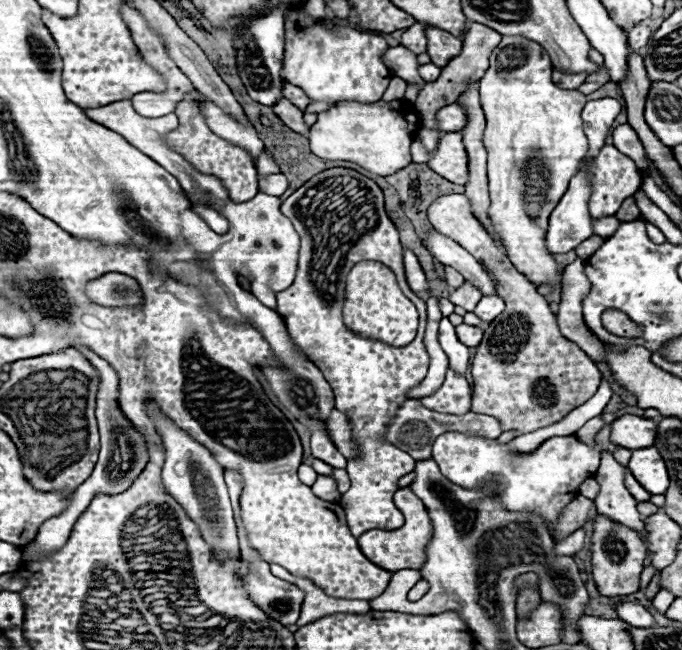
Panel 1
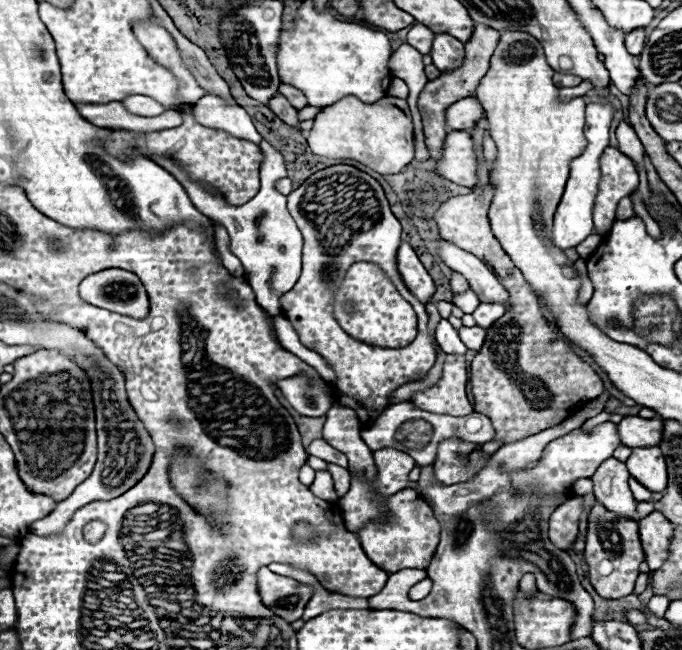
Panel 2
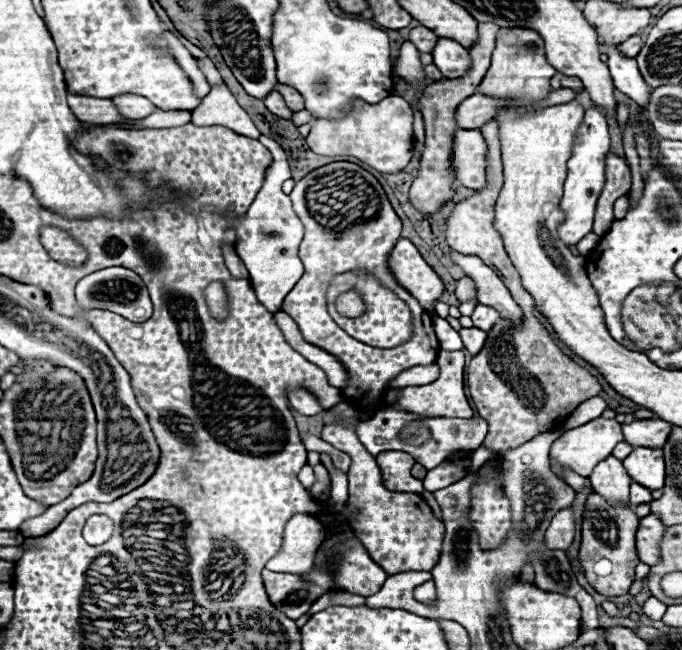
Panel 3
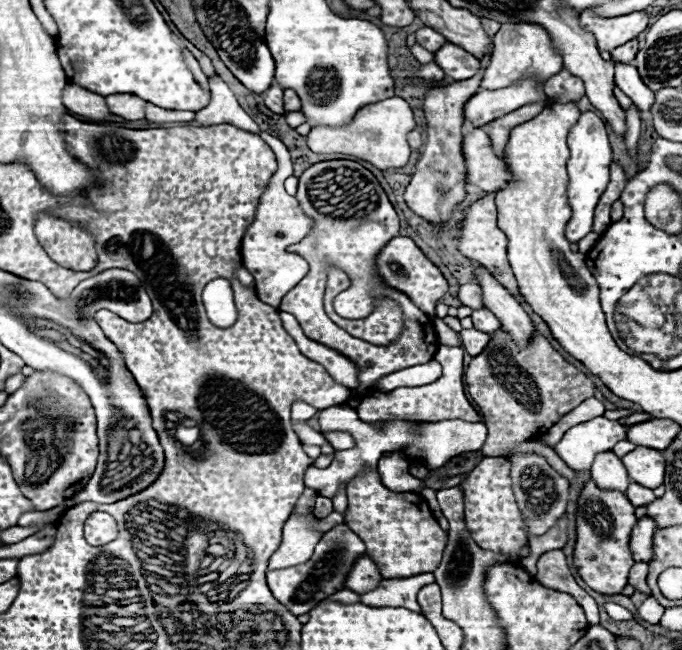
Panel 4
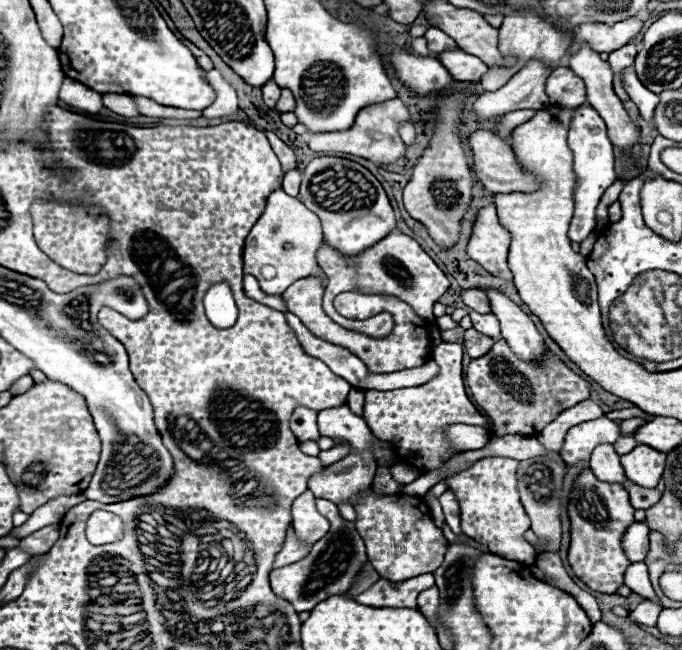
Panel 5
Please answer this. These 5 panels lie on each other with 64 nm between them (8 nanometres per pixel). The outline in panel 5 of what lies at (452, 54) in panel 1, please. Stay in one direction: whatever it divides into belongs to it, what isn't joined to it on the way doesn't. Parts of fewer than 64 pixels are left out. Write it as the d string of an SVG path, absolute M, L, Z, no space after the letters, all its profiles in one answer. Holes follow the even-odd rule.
M460 48L440 52L438 60L444 64L444 68L450 72L450 76L458 82L480 80L488 72L488 66L480 58L466 54Z

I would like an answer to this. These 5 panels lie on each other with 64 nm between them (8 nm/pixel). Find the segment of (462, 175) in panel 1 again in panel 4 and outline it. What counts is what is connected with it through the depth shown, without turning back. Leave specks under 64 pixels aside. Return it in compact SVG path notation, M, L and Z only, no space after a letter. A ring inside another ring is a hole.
M482 128L462 134L462 156L466 164L466 182L478 186L484 192L502 190L508 180L508 168L504 158L496 158L490 138Z

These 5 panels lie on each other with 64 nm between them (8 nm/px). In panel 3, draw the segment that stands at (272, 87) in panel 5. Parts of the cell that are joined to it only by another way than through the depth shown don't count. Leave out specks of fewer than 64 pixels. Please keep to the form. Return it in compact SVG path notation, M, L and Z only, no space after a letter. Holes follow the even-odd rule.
M270 92L266 98L264 98L264 104L268 106L268 110L270 112L274 112L276 116L280 116L280 118L284 118L284 120L292 120L292 110L286 106L286 102L284 102L284 98L280 96L280 92Z

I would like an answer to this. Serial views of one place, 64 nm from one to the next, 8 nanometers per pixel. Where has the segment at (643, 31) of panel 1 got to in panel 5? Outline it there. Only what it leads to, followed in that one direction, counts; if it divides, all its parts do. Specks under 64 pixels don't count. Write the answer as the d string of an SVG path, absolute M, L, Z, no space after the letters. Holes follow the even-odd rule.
M626 44L624 48L620 48L620 50L616 50L616 52L612 52L610 54L610 58L608 58L608 64L612 66L612 70L614 72L622 72L624 68L628 68L628 66L632 66L634 64L634 58L636 58L636 46L634 44Z

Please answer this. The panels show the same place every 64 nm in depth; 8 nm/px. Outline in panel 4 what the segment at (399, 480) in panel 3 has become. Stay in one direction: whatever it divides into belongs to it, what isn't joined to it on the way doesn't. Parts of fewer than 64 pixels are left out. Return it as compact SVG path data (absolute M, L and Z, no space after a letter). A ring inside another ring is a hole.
M388 452L378 460L378 472L382 478L382 484L392 490L392 492L418 492L422 490L422 482L418 478L414 478L408 468L410 468L410 456L406 456L404 452Z

